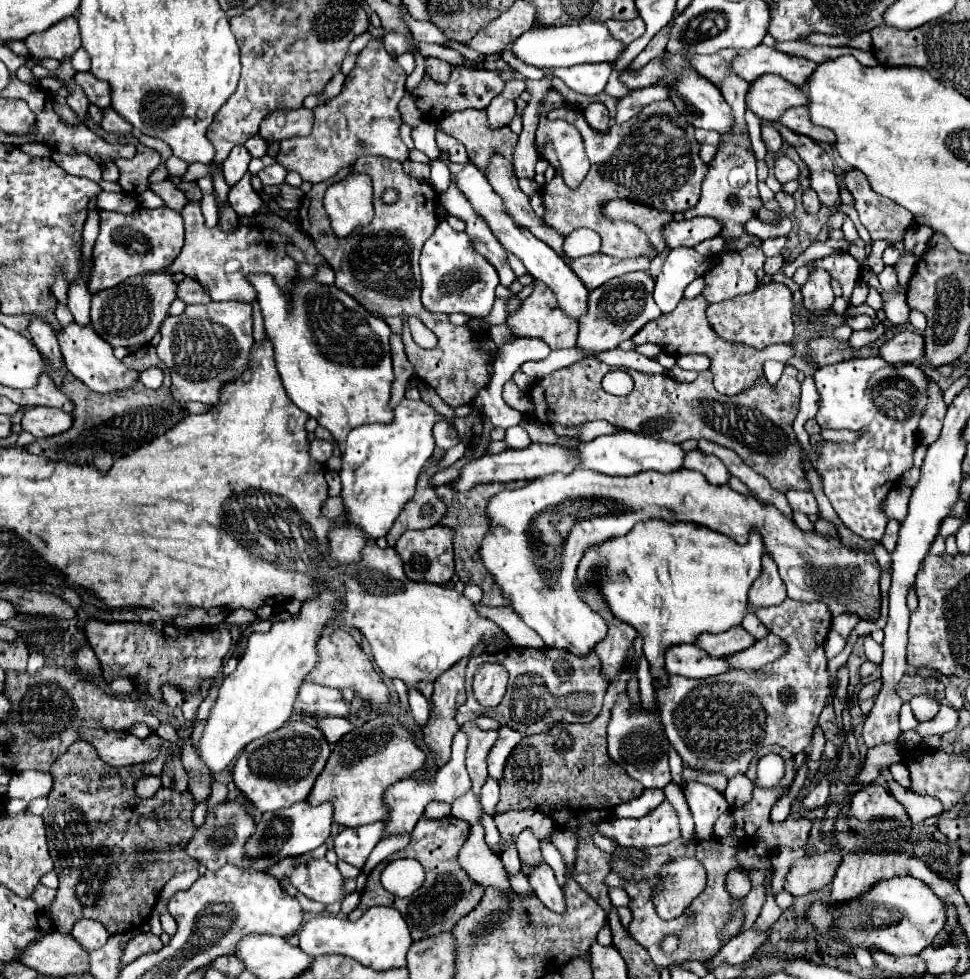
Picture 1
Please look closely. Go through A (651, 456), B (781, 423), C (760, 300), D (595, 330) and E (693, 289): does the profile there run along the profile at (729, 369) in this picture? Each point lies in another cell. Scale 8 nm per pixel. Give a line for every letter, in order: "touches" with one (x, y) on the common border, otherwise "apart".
A: apart
B: touches (729, 395)
C: touches (737, 342)
D: touches (646, 323)
E: touches (692, 297)

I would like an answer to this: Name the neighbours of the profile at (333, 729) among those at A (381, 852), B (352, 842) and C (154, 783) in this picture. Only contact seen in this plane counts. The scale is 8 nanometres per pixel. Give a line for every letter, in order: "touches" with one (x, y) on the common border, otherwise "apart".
A: apart
B: apart
C: apart

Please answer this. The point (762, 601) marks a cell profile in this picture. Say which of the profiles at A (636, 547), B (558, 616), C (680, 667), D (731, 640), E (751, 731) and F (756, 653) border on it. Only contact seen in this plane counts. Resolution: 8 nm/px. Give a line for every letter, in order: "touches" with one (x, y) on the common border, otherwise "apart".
A: touches (754, 581)
B: touches (778, 572)
C: apart
D: apart
E: touches (770, 605)
F: apart

